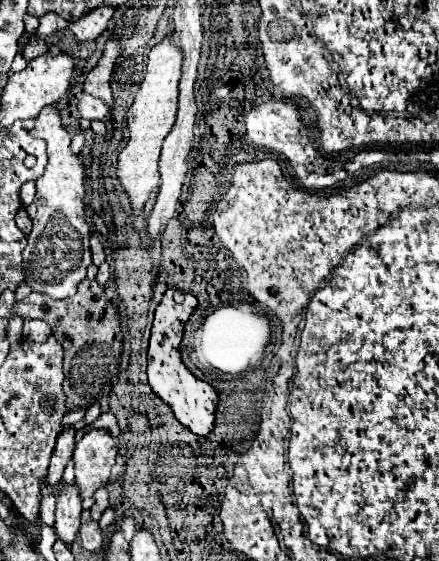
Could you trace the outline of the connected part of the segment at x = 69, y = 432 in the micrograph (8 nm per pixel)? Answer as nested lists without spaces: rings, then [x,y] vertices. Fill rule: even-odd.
[[[67,427],[59,435],[57,445],[55,445],[55,451],[51,455],[51,465],[49,465],[49,473],[47,473],[47,485],[49,487],[55,487],[61,481],[63,469],[71,461],[73,449],[75,449],[75,429],[73,427]]]

